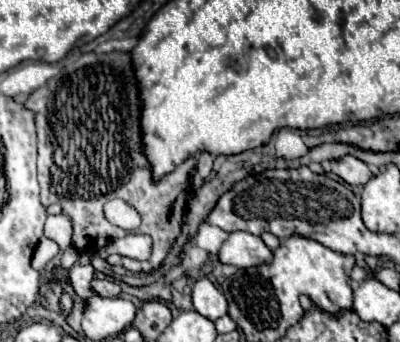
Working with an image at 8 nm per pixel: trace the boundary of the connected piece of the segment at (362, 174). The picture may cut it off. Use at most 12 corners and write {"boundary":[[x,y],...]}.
{"boundary":[[354,156],[332,160],[330,172],[350,186],[372,178],[368,164]]}

